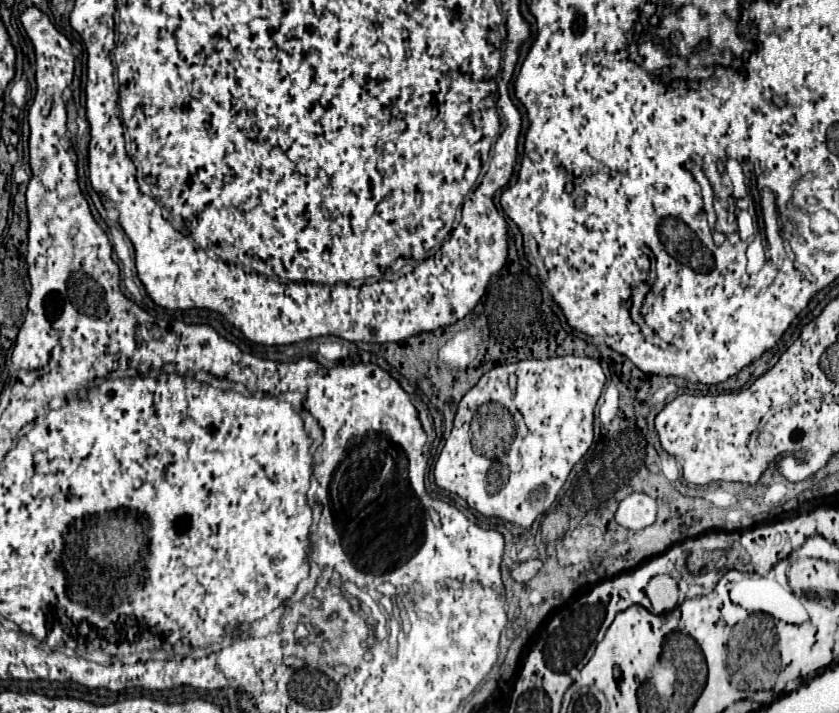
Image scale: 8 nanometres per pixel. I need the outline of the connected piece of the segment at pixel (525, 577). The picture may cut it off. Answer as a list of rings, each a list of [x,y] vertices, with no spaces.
[[[527,560],[527,562],[521,562],[513,568],[511,576],[515,578],[515,582],[529,582],[541,568],[541,560]]]

